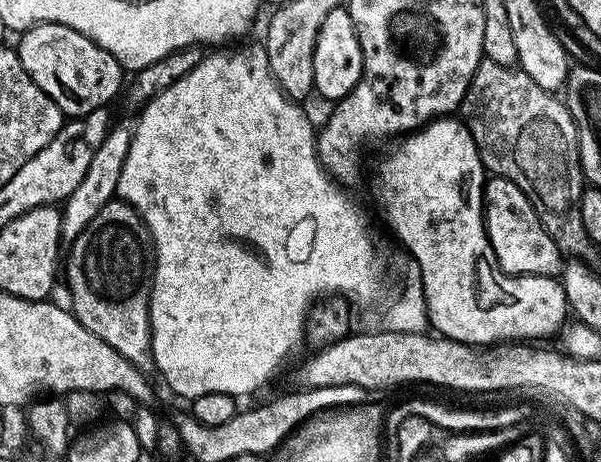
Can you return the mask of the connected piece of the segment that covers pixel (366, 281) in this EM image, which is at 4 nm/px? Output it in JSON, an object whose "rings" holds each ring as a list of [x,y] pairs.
{"rings":[[[258,46],[258,48],[242,48],[242,49],[240,49],[240,50],[239,50],[239,52],[222,52],[222,51],[226,51],[226,50],[214,50],[214,51],[211,51],[211,52],[214,52],[214,53],[212,53],[212,54],[211,54],[211,56],[210,56],[210,53],[209,53],[209,54],[206,54],[206,55],[203,55],[203,57],[202,57],[202,61],[201,61],[201,62],[200,62],[200,63],[198,63],[198,65],[197,65],[197,66],[196,66],[196,70],[192,70],[192,71],[191,71],[191,72],[189,72],[189,74],[187,74],[187,75],[186,75],[186,76],[185,76],[185,77],[184,77],[184,78],[180,78],[180,79],[179,79],[179,80],[178,80],[178,81],[176,81],[176,82],[175,82],[175,83],[174,83],[174,84],[173,84],[173,85],[172,85],[172,86],[168,86],[168,90],[164,90],[164,91],[163,91],[163,92],[160,92],[160,93],[158,93],[158,95],[157,95],[157,96],[154,96],[154,97],[152,97],[152,98],[151,98],[151,100],[148,100],[148,101],[146,101],[146,103],[145,103],[145,105],[144,105],[144,107],[143,107],[143,108],[142,108],[142,109],[141,109],[141,112],[142,112],[142,111],[143,111],[143,112],[142,112],[142,117],[140,117],[140,118],[139,118],[139,120],[138,120],[138,125],[136,125],[136,126],[135,126],[135,125],[133,125],[133,128],[132,128],[132,135],[131,135],[131,138],[130,138],[130,146],[129,146],[129,148],[128,148],[128,158],[124,158],[124,170],[120,170],[120,180],[119,180],[119,182],[118,182],[118,191],[117,191],[117,193],[116,193],[116,196],[117,196],[117,199],[119,199],[119,200],[124,200],[124,201],[126,201],[126,203],[128,203],[128,204],[131,204],[131,205],[132,205],[132,207],[133,207],[133,208],[135,208],[135,209],[136,209],[136,210],[137,210],[137,212],[138,212],[138,213],[139,213],[139,214],[140,214],[140,218],[141,218],[141,219],[142,219],[142,220],[143,220],[143,222],[145,222],[145,223],[146,223],[146,225],[147,225],[147,226],[148,226],[148,230],[149,230],[149,231],[150,231],[150,236],[151,236],[151,237],[152,237],[152,238],[153,238],[153,239],[154,239],[154,280],[153,280],[153,282],[151,282],[151,284],[150,284],[150,345],[151,345],[151,346],[152,346],[152,354],[153,354],[153,355],[154,355],[154,366],[155,366],[155,369],[156,369],[156,372],[157,372],[157,375],[159,375],[159,374],[160,374],[160,375],[162,375],[162,376],[163,376],[163,378],[164,378],[164,379],[166,379],[166,384],[167,384],[167,386],[168,386],[168,387],[170,387],[170,388],[171,388],[171,390],[172,390],[172,391],[174,391],[174,392],[175,392],[175,394],[176,394],[176,395],[178,395],[178,396],[187,396],[187,401],[190,401],[190,402],[192,402],[192,401],[193,401],[193,400],[194,400],[194,399],[196,399],[196,398],[197,398],[197,397],[198,397],[198,396],[203,396],[203,395],[204,395],[204,394],[228,394],[228,395],[229,395],[229,396],[233,396],[233,397],[235,397],[235,398],[241,398],[241,396],[246,396],[246,395],[248,395],[248,394],[249,394],[249,392],[254,392],[254,391],[256,391],[256,390],[257,390],[257,388],[258,388],[258,387],[260,387],[260,386],[261,386],[261,384],[264,384],[264,383],[266,383],[266,382],[267,382],[267,381],[268,381],[268,380],[269,380],[269,378],[270,378],[270,375],[272,375],[272,374],[273,374],[273,372],[274,372],[274,371],[276,371],[276,370],[277,370],[277,368],[278,368],[278,367],[280,367],[280,366],[281,366],[281,364],[282,364],[282,363],[284,363],[284,362],[285,362],[285,360],[286,360],[286,359],[288,359],[288,358],[289,358],[289,356],[290,356],[290,351],[292,351],[292,350],[293,350],[293,348],[294,348],[294,347],[296,347],[296,346],[297,346],[297,344],[298,344],[298,343],[300,343],[300,342],[301,342],[301,340],[302,340],[302,336],[303,336],[303,340],[304,340],[304,333],[305,333],[305,332],[306,332],[306,331],[307,331],[307,328],[308,328],[308,317],[309,317],[309,314],[310,314],[310,309],[311,309],[311,308],[313,308],[313,307],[314,307],[314,305],[315,305],[315,303],[316,303],[316,302],[318,302],[318,301],[321,301],[321,300],[322,300],[322,299],[323,299],[323,298],[345,298],[345,299],[346,299],[346,300],[347,300],[347,301],[349,301],[349,303],[350,303],[350,304],[351,304],[351,305],[353,305],[353,307],[354,307],[354,308],[355,308],[355,309],[357,309],[357,311],[358,311],[358,308],[359,308],[359,310],[360,310],[360,311],[362,311],[362,320],[363,320],[363,322],[364,322],[364,323],[366,323],[366,324],[363,324],[363,325],[365,325],[365,327],[366,327],[366,328],[367,328],[367,329],[370,329],[370,330],[374,330],[374,329],[377,329],[377,328],[379,328],[379,329],[381,329],[381,331],[384,331],[384,332],[421,332],[421,333],[425,333],[425,332],[426,332],[426,331],[427,331],[427,328],[428,328],[428,321],[427,321],[427,319],[426,319],[426,299],[425,299],[425,298],[424,298],[424,294],[423,294],[423,293],[422,293],[422,282],[421,282],[421,279],[419,279],[419,277],[418,277],[418,276],[417,276],[417,275],[414,275],[414,274],[411,274],[411,276],[410,276],[410,277],[408,277],[408,278],[407,278],[407,280],[406,280],[406,285],[404,285],[404,286],[403,286],[403,288],[390,288],[390,284],[389,284],[389,282],[388,282],[388,281],[386,281],[386,264],[385,264],[385,262],[384,262],[384,261],[382,261],[382,256],[381,256],[381,254],[380,254],[380,253],[378,253],[378,252],[377,252],[377,250],[376,250],[376,249],[374,249],[374,240],[373,240],[373,238],[372,238],[372,237],[370,237],[370,236],[369,236],[369,234],[368,234],[368,233],[366,233],[366,220],[365,220],[365,218],[364,218],[364,217],[362,217],[362,212],[361,212],[361,210],[360,210],[360,209],[358,209],[358,208],[357,208],[357,206],[356,206],[356,205],[354,205],[354,200],[353,200],[353,198],[352,198],[352,197],[350,197],[350,196],[349,196],[349,194],[348,194],[348,193],[346,193],[346,192],[349,192],[349,191],[347,191],[347,189],[346,189],[346,188],[345,188],[345,187],[343,187],[343,185],[341,185],[341,184],[339,184],[339,183],[337,183],[337,182],[336,182],[336,181],[335,181],[335,179],[334,179],[334,177],[333,177],[333,176],[331,176],[331,175],[330,175],[330,173],[329,173],[329,172],[327,172],[327,171],[326,171],[326,169],[325,169],[325,168],[323,168],[323,166],[322,166],[322,163],[321,163],[321,161],[319,161],[319,160],[318,160],[318,150],[319,150],[319,147],[318,147],[318,145],[317,145],[317,143],[316,143],[316,128],[315,128],[315,125],[313,125],[313,126],[312,126],[312,125],[310,125],[310,120],[309,120],[309,118],[308,118],[308,117],[306,117],[306,116],[305,116],[305,114],[304,114],[304,113],[302,113],[302,108],[303,108],[303,105],[302,105],[302,104],[301,104],[301,103],[298,103],[298,102],[295,102],[295,101],[293,101],[293,100],[289,100],[289,98],[288,98],[288,97],[286,97],[286,96],[285,96],[285,95],[284,95],[284,94],[283,94],[283,92],[282,92],[282,91],[281,91],[281,90],[280,90],[280,86],[279,86],[279,85],[278,85],[278,83],[277,83],[277,82],[276,82],[276,78],[272,78],[272,70],[271,70],[271,69],[270,69],[270,67],[269,67],[269,66],[268,66],[268,58],[267,58],[267,57],[266,57],[266,50],[265,50],[265,47],[262,47],[262,46]]]}

